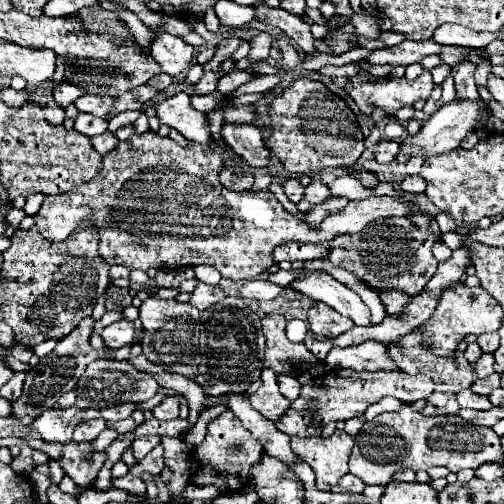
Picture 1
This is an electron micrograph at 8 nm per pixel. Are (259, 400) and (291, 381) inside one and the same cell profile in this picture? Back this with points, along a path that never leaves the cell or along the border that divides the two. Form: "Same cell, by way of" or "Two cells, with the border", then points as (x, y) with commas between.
Two cells, with the border (278, 375), (277, 384), (279, 385), (279, 392), (281, 392), (281, 394), (291, 402)

